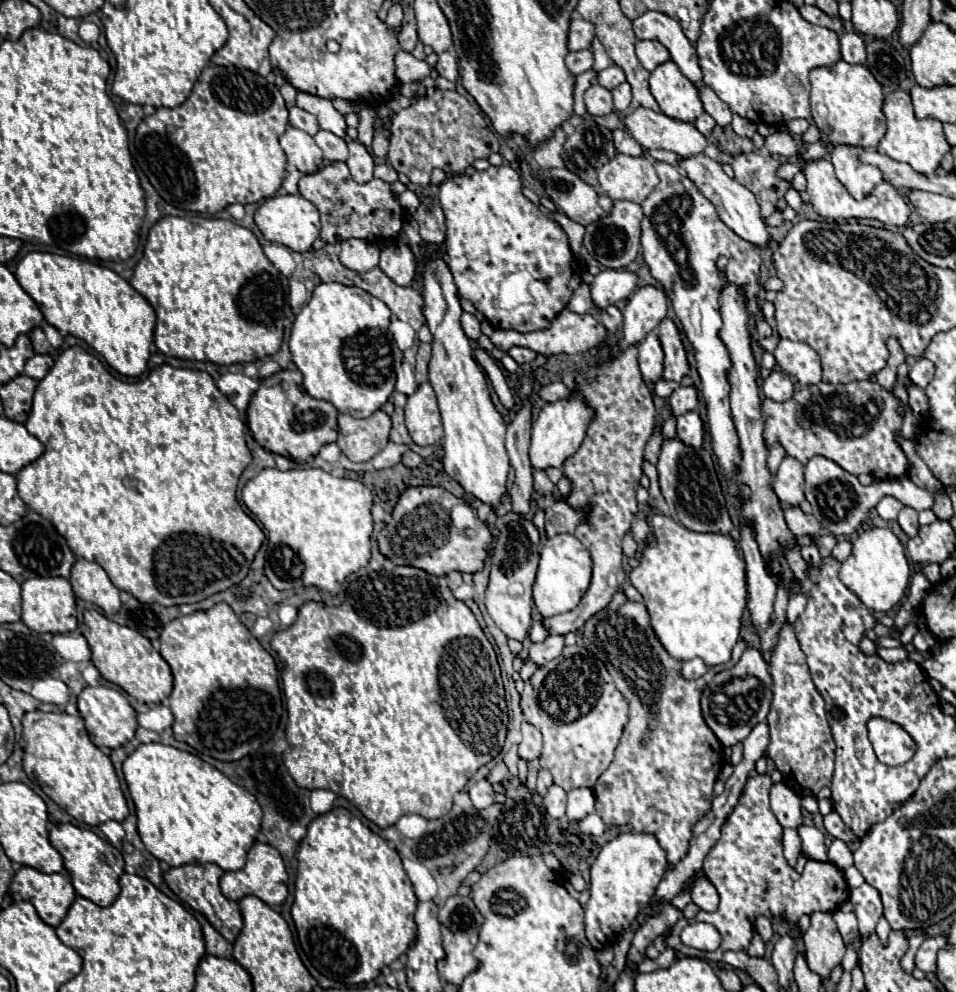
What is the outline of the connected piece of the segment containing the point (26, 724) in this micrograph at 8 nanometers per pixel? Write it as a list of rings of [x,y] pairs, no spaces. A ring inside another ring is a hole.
[[[33,710],[29,714],[25,714],[25,718],[21,720],[23,724],[23,740],[25,740],[25,754],[23,754],[23,770],[27,774],[27,778],[31,782],[37,782],[41,786],[41,790],[63,810],[67,810],[75,820],[83,820],[89,826],[97,826],[101,822],[107,820],[117,820],[121,822],[127,814],[127,802],[125,796],[121,792],[121,784],[119,778],[115,774],[115,768],[109,760],[109,756],[105,756],[87,736],[85,724],[79,716],[69,716],[67,712],[41,712],[41,710]]]

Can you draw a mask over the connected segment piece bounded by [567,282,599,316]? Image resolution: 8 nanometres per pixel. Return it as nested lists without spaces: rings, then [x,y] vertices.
[[[585,282],[573,292],[573,298],[567,304],[567,308],[571,312],[577,312],[577,314],[593,314],[593,316],[599,316],[599,310],[593,306],[591,296],[589,296],[589,284],[585,284]]]

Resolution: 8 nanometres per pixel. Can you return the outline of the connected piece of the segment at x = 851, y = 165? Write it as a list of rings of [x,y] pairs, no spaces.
[[[835,146],[831,154],[831,162],[835,166],[837,180],[847,188],[847,192],[861,200],[873,192],[873,186],[883,182],[881,172],[875,166],[867,166],[859,162],[859,148],[855,146]]]

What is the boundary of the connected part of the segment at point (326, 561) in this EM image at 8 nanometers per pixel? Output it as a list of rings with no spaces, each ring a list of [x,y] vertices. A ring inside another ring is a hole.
[[[265,468],[255,478],[251,478],[241,490],[241,498],[249,512],[265,526],[271,546],[289,546],[299,560],[303,562],[301,582],[305,586],[317,586],[329,594],[337,594],[341,584],[351,572],[367,566],[371,556],[371,504],[373,496],[367,486],[359,480],[351,478],[335,478],[321,468],[305,468],[305,470],[287,470],[281,472],[277,468]]]

